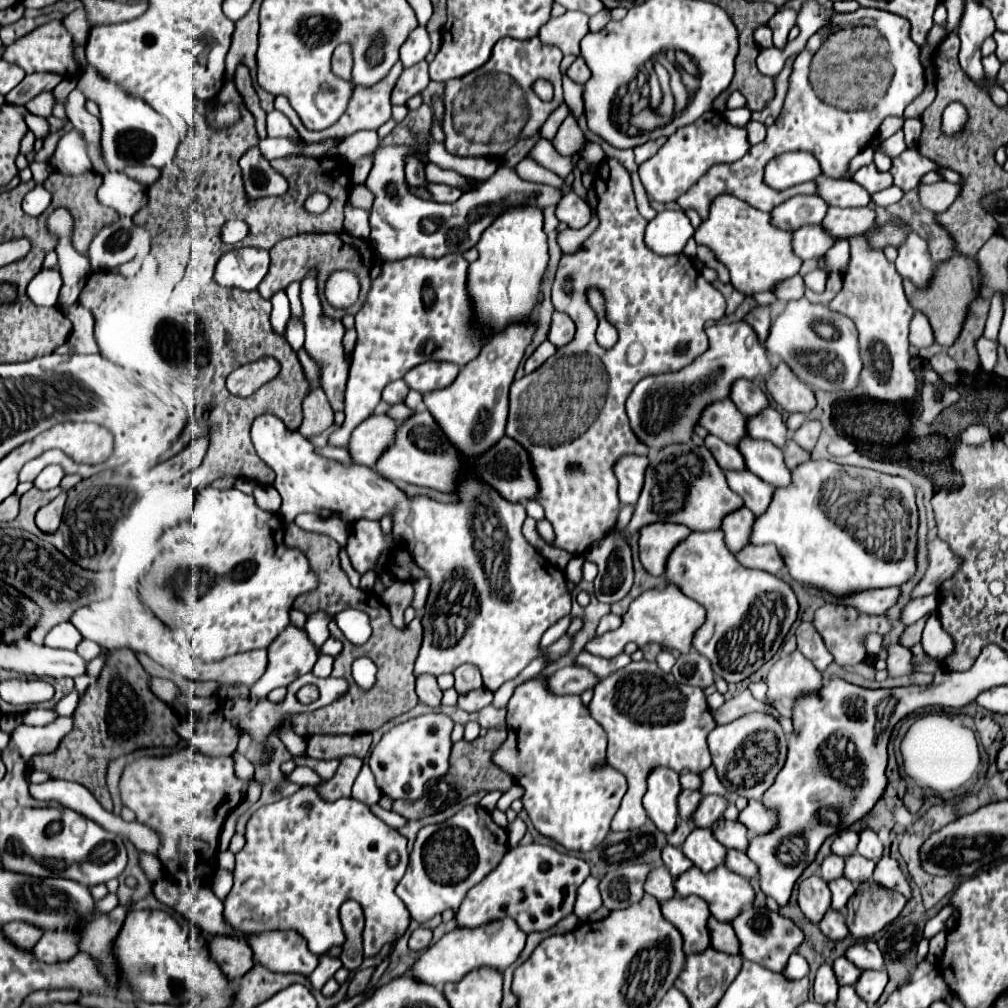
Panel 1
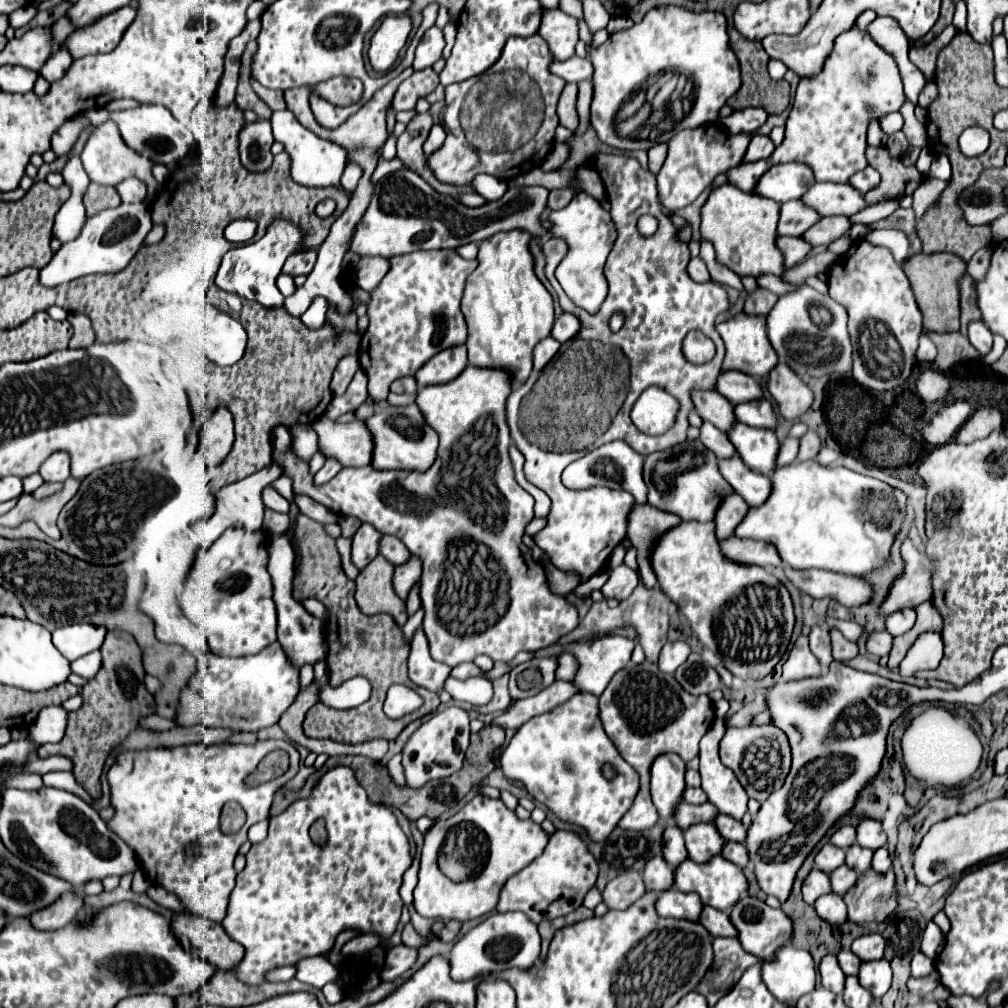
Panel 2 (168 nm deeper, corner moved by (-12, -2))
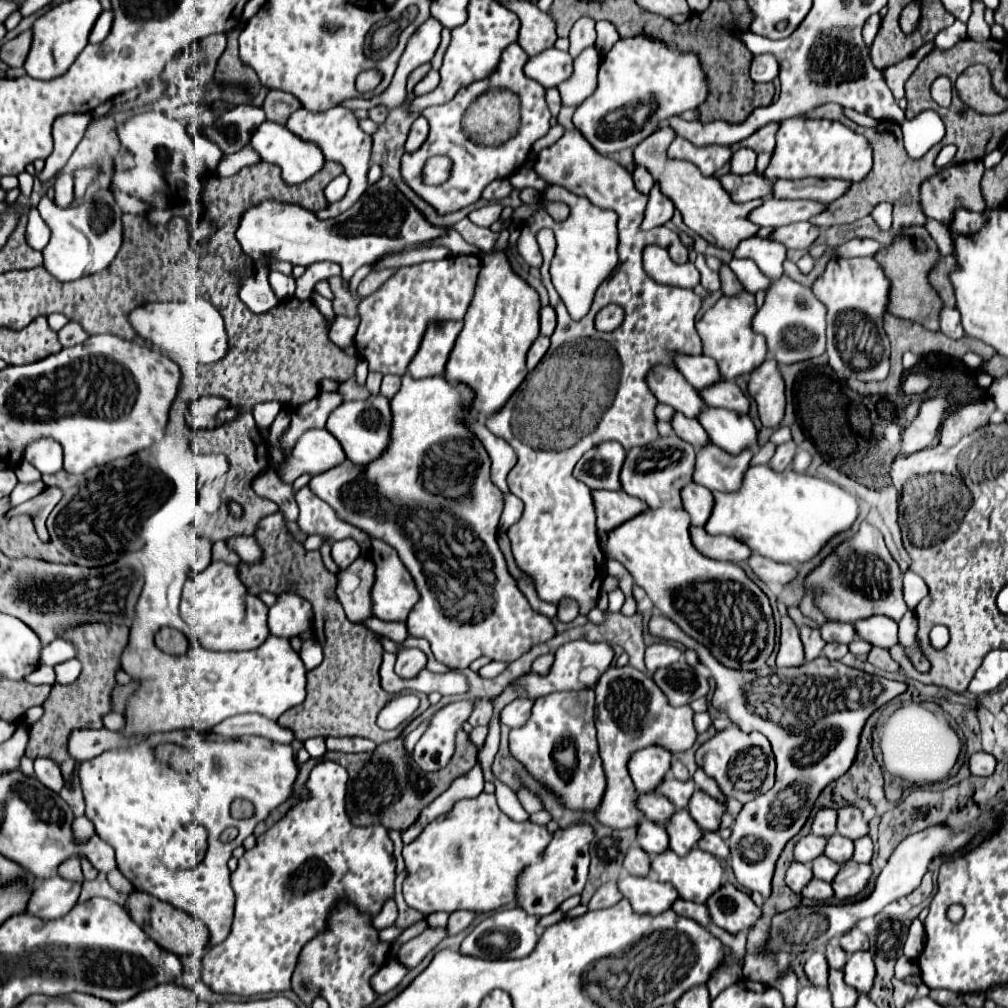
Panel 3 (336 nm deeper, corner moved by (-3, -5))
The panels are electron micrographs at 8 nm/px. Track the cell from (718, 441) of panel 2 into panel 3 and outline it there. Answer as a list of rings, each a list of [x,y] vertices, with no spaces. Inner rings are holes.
[[[677,413],[671,417],[671,429],[677,437],[681,437],[683,441],[691,443],[693,447],[703,447],[703,443],[707,443],[707,433],[703,431],[701,423],[697,419],[685,417],[683,413]]]

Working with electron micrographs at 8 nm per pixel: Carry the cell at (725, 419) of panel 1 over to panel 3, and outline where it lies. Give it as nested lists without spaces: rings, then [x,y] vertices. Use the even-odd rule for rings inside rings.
[[[657,365],[647,373],[645,381],[659,403],[673,407],[685,417],[699,415],[699,411],[705,405],[703,399],[699,399],[699,393],[695,391],[695,387],[691,387],[683,379],[683,375],[679,375],[679,371],[673,367]]]

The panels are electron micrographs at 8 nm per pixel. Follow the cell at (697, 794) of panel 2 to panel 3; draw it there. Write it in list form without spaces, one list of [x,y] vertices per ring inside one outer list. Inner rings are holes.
[[[665,777],[657,789],[657,793],[661,793],[663,797],[667,797],[675,807],[687,807],[689,799],[691,799],[691,791],[695,791],[695,783],[689,779],[689,781],[679,781],[679,779],[673,779],[673,777]]]

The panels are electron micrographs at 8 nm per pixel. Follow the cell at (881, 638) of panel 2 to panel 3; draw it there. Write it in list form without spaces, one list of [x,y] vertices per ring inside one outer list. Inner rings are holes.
[[[825,621],[821,625],[821,637],[827,643],[851,643],[855,639],[855,629],[851,623],[841,623],[841,621]]]

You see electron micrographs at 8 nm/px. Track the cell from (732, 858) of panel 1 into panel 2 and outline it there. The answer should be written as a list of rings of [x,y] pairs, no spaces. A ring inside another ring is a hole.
[[[726,842],[724,844],[724,850],[722,850],[722,856],[730,862],[734,862],[736,866],[740,868],[746,868],[748,864],[748,850],[744,844],[732,844],[732,842]]]

